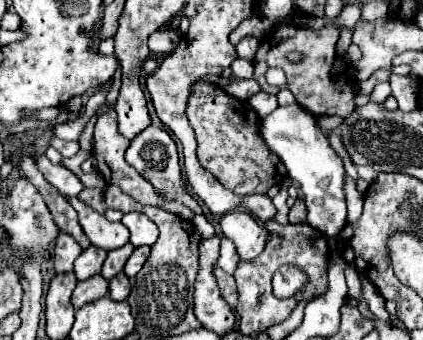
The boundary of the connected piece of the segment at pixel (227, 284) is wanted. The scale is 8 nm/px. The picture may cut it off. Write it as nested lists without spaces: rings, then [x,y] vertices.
[[[215,265],[215,279],[217,279],[217,285],[219,285],[219,289],[221,289],[223,299],[225,299],[231,307],[235,307],[235,305],[237,305],[237,287],[235,287],[233,275],[225,275],[225,271],[223,271],[219,265]]]

